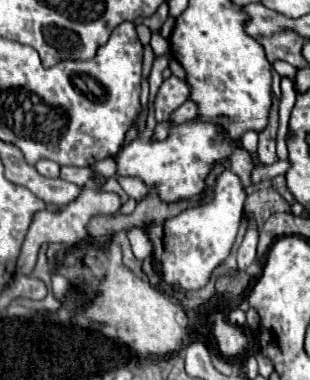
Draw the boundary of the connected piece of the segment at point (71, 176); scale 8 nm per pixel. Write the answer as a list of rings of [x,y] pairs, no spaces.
[[[62,167],[62,173],[60,173],[60,177],[64,181],[76,183],[80,187],[92,183],[92,175],[94,175],[94,171],[90,167]]]

